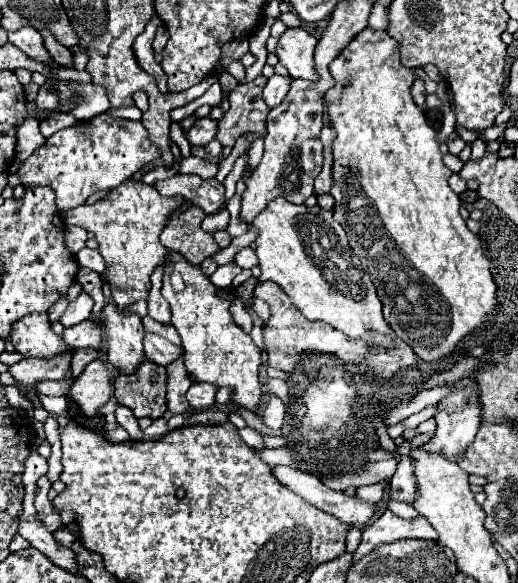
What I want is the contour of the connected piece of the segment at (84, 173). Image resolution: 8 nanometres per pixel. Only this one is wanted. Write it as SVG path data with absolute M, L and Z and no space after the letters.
M107 112L93 116L87 122L75 122L49 136L19 168L23 188L47 186L55 192L55 202L61 212L81 206L93 192L111 190L133 176L139 168L159 158L157 146L149 140L145 126L139 120L115 118Z

